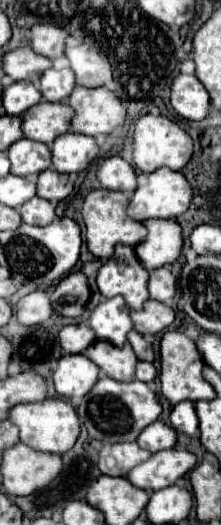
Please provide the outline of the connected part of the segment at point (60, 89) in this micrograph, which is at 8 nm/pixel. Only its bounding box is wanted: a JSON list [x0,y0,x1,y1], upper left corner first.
[39,67,77,101]

